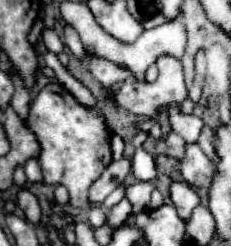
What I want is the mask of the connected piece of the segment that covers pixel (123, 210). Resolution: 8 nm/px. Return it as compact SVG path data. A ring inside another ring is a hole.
M122 198L112 210L108 210L108 226L114 230L114 228L118 228L126 218L130 218L130 214L132 214L132 206L130 206L130 202L126 200L126 198Z

